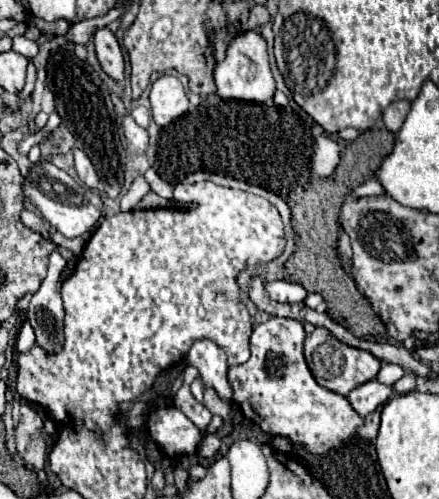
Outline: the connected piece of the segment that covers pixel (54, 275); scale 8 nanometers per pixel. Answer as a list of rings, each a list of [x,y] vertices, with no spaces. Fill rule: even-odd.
[[[54,250],[50,254],[48,276],[28,306],[28,322],[34,328],[36,344],[48,354],[58,354],[64,344],[64,308],[60,296],[60,274],[66,260]]]

